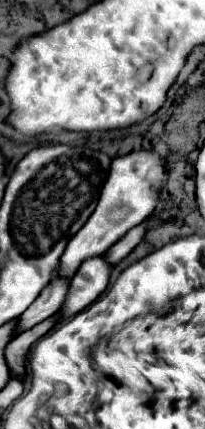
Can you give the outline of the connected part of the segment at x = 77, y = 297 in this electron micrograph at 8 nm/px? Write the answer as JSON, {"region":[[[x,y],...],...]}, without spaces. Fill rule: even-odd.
{"region":[[[105,256],[87,258],[71,278],[69,296],[65,300],[65,306],[61,308],[61,316],[69,318],[93,304],[99,294],[107,288],[111,268],[113,266],[105,260]]]}

